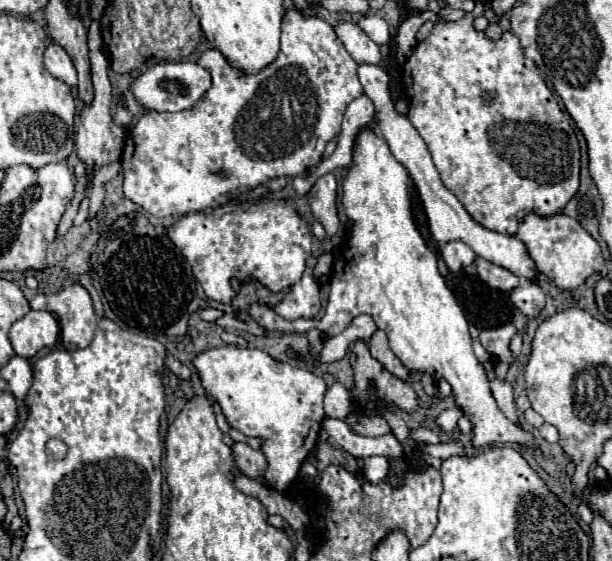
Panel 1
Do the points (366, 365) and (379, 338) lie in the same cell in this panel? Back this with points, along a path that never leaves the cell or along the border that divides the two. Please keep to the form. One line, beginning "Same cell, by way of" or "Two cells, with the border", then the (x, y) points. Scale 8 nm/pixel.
Two cells, with the border (367, 343), (369, 353), (390, 374), (393, 374), (393, 377), (407, 382)

